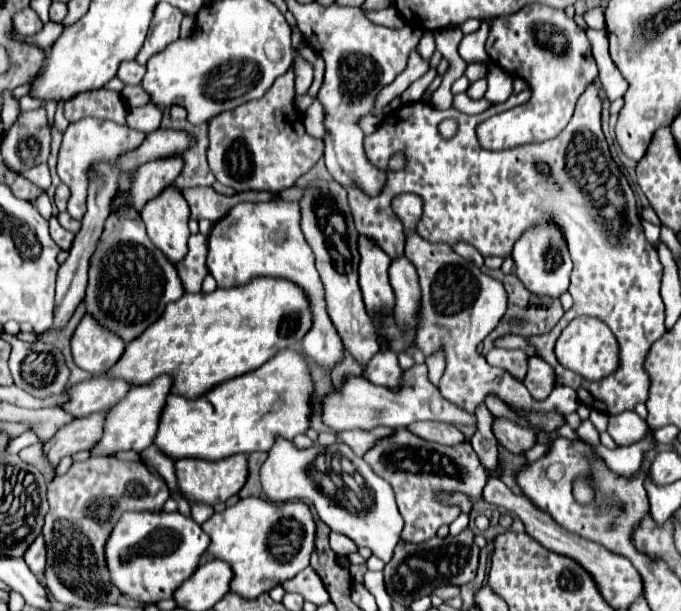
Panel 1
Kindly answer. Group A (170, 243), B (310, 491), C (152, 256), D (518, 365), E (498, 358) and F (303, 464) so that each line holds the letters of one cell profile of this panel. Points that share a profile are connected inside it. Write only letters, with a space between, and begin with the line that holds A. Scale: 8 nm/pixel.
A
B F
C
D E

